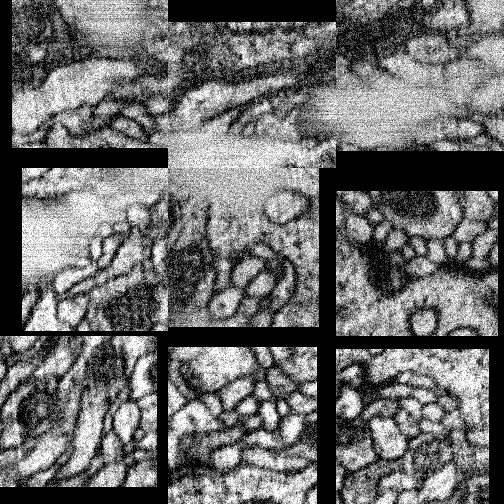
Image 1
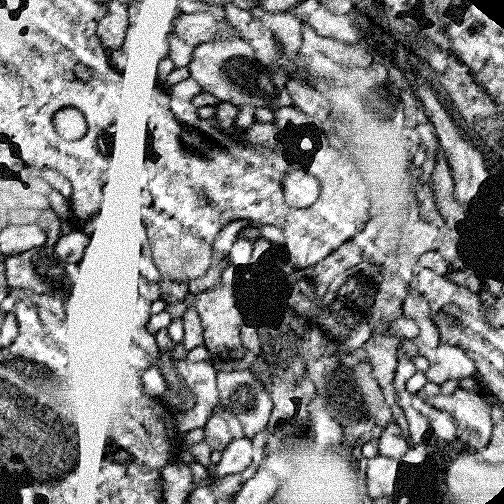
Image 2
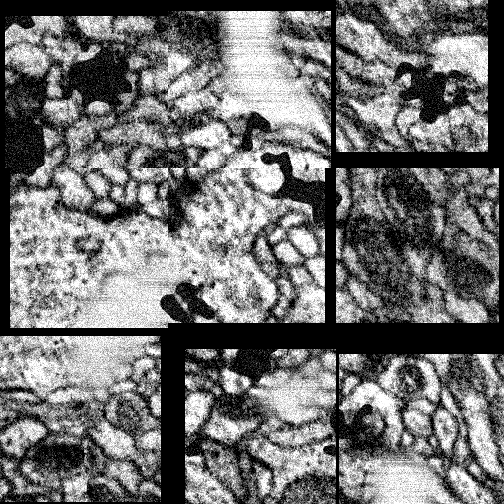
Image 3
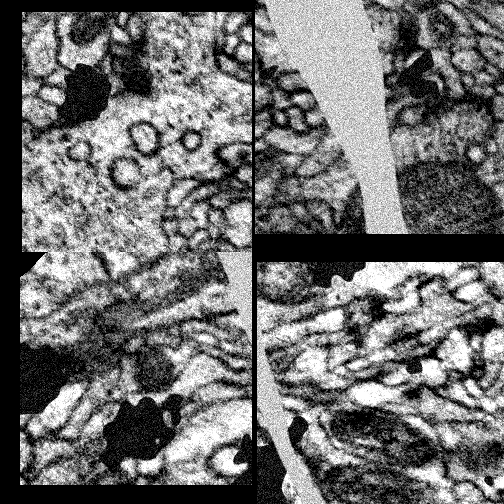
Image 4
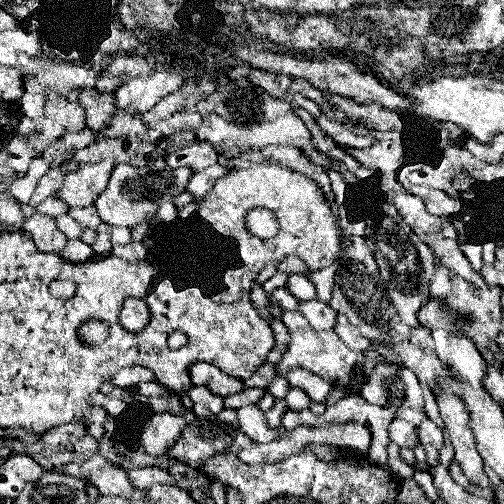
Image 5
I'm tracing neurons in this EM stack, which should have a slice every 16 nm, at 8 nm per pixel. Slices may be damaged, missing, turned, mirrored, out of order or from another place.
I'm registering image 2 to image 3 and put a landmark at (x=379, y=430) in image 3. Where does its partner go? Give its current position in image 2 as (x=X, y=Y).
(x=184, y=408)

